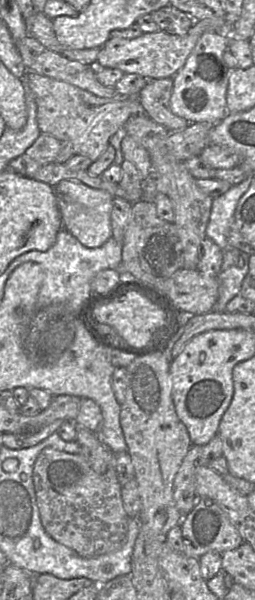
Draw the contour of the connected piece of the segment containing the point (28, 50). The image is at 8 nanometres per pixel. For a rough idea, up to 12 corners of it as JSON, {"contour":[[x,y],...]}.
{"contour":[[30,34],[17,48],[28,71],[99,97],[121,96],[93,66],[51,51]]}

